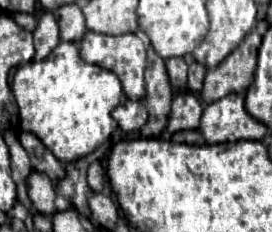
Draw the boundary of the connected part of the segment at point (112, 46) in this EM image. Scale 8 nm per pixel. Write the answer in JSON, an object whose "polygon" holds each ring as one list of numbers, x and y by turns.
{"polygon":[[88,31,86,37,82,39,82,45,80,45,80,57,86,63,94,63,94,65,100,65,100,67,116,73,116,77,120,79,122,89,124,89,128,99,132,99,132,101,144,99,144,95,146,95,146,87,144,87,146,45,134,33,112,37,112,35,102,35,102,33]]}

